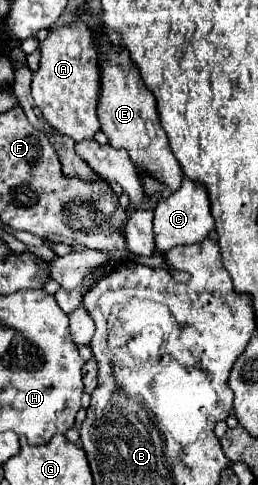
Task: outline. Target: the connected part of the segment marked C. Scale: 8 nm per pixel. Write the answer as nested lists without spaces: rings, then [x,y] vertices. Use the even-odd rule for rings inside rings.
[[[182,179],[180,189],[164,197],[154,211],[154,239],[156,249],[154,255],[164,255],[176,245],[188,245],[198,243],[200,239],[206,239],[208,233],[214,229],[212,213],[208,211],[208,193],[200,183],[192,183],[192,179]]]

